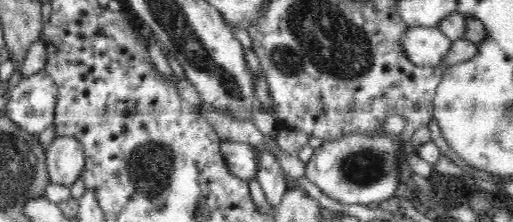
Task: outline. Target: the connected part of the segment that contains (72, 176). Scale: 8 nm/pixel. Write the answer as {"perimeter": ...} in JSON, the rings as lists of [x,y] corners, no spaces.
{"perimeter":[[[70,135],[55,137],[46,151],[46,165],[50,182],[73,186],[84,171],[86,155],[78,139]]]}

